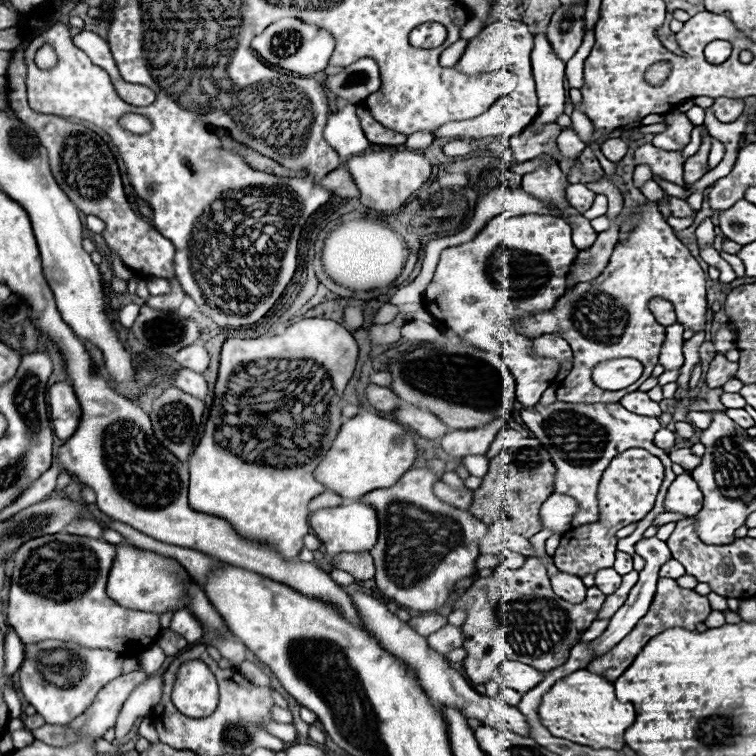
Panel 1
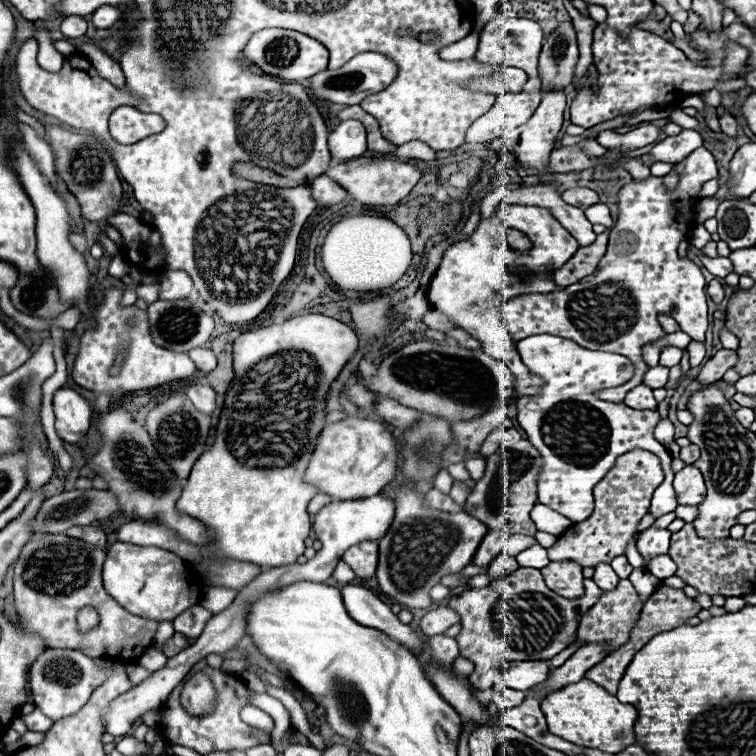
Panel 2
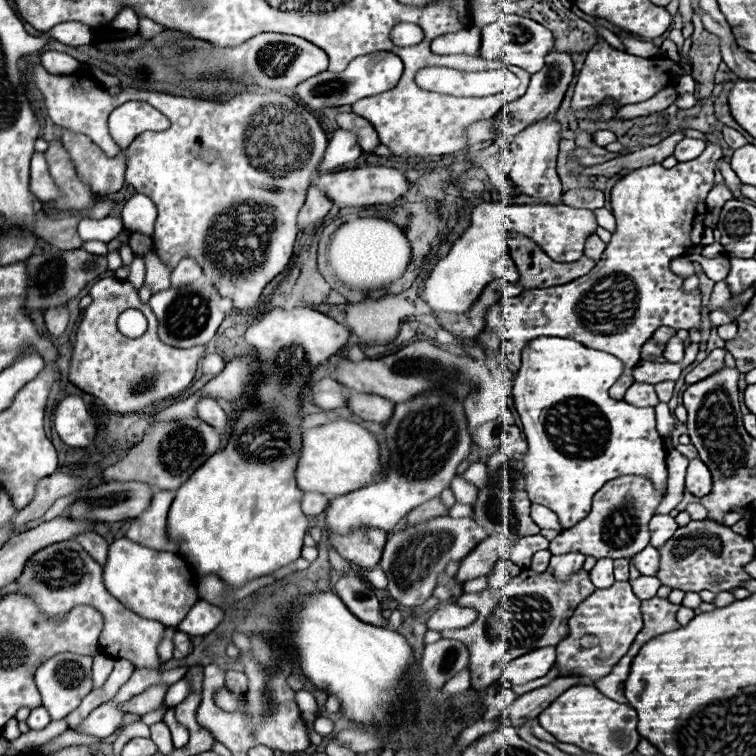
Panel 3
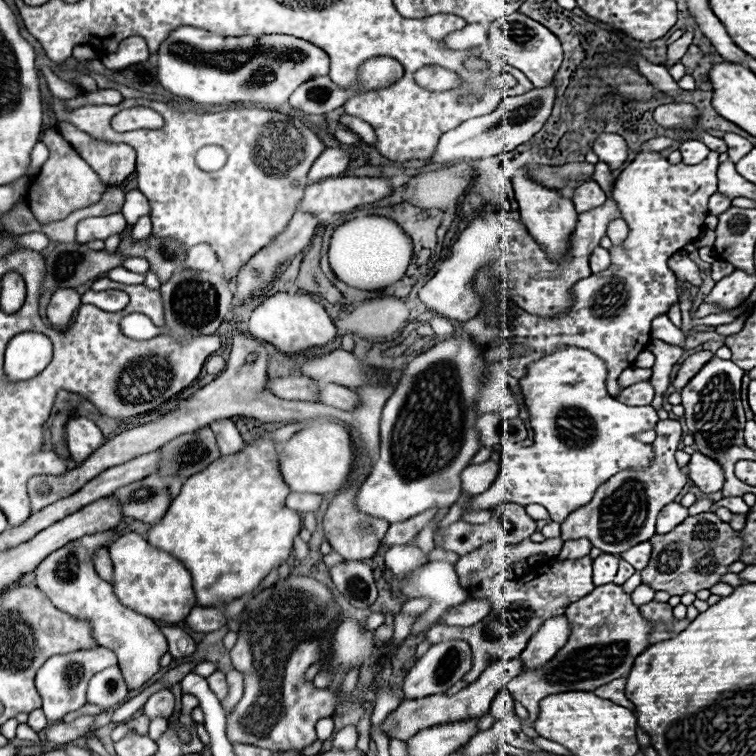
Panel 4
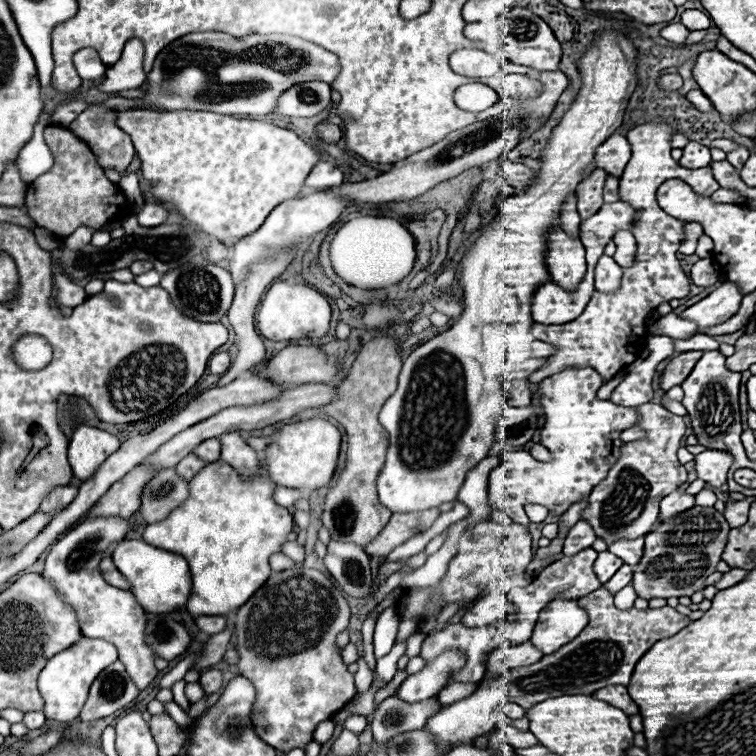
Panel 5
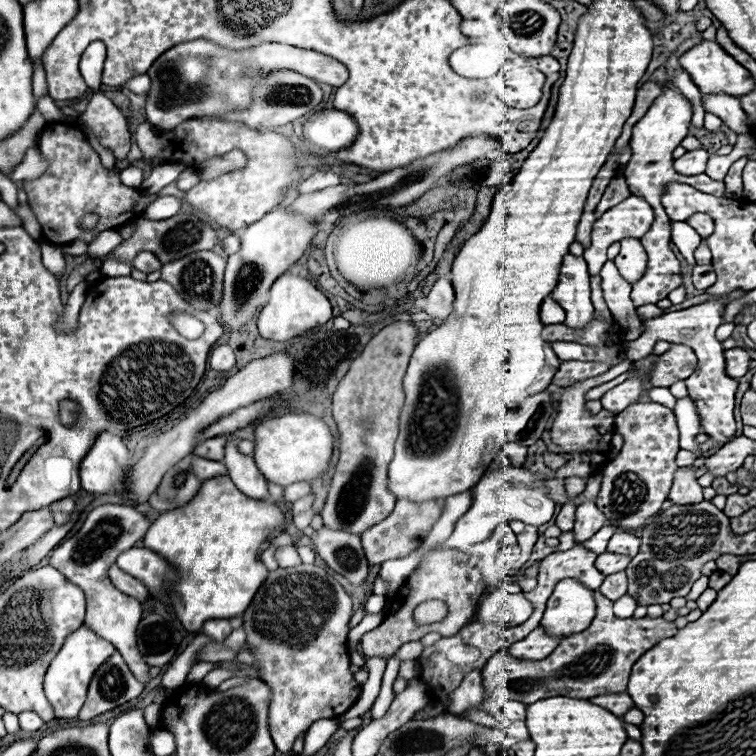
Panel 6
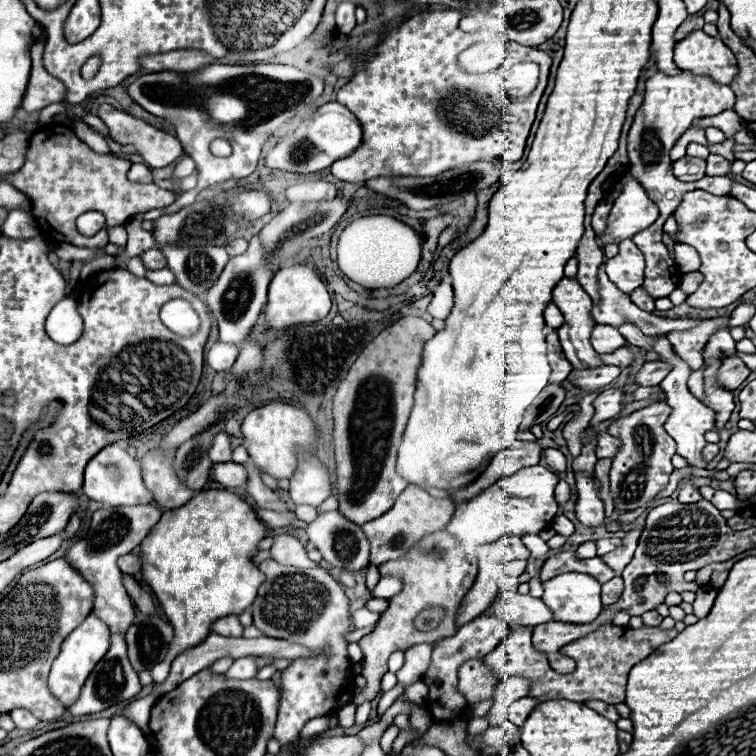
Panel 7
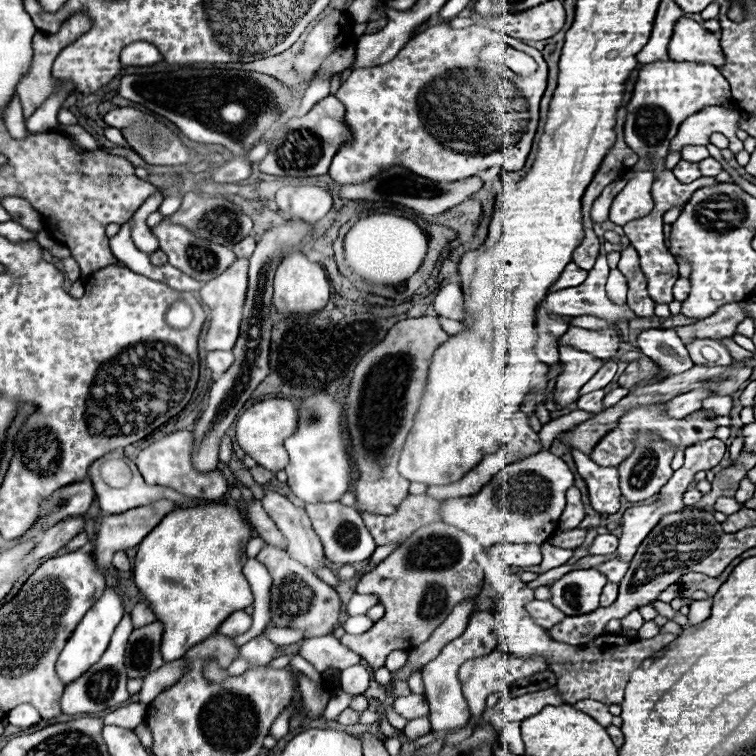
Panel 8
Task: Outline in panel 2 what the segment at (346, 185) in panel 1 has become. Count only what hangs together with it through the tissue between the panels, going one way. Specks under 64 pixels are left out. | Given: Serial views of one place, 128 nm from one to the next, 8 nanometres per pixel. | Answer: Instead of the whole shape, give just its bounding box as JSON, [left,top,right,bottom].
[312,176,346,208]

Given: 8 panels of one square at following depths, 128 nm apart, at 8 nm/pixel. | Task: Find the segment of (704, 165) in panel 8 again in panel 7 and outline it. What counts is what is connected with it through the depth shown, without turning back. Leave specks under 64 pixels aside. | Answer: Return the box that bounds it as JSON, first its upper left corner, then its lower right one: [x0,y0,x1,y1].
[706,154,730,176]

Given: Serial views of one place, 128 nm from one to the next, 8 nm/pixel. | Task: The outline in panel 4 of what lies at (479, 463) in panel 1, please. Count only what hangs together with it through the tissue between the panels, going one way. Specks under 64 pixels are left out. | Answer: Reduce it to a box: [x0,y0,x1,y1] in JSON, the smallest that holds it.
[462,460,498,496]

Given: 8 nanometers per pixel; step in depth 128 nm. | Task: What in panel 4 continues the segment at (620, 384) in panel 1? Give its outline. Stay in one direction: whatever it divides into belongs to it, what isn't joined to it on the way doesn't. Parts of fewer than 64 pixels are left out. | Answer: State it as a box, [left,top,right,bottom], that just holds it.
[462,348,658,524]

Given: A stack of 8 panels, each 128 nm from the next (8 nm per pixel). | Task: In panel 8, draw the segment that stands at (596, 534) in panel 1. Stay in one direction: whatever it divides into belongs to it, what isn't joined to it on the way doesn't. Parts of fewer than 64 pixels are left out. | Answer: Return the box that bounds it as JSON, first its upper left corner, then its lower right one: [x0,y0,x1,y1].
[618,386,714,502]

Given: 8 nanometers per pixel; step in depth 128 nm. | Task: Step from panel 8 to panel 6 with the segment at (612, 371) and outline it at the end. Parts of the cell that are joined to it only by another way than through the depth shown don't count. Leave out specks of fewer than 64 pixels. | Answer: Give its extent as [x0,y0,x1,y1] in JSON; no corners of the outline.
[552,360,610,386]

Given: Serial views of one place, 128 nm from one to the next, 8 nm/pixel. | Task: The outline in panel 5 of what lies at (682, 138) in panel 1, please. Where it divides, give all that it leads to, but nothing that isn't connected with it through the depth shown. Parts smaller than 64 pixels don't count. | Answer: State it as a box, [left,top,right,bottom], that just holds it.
[678,142,712,170]

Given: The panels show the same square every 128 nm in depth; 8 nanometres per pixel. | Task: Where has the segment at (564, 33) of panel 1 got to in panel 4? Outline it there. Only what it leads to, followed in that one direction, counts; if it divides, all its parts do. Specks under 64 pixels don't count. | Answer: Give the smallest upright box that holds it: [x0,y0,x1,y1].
[426,82,556,166]

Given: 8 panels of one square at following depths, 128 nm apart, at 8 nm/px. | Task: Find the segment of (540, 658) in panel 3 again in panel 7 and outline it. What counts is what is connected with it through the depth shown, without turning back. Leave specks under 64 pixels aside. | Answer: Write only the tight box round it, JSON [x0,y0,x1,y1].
[544,572,602,624]

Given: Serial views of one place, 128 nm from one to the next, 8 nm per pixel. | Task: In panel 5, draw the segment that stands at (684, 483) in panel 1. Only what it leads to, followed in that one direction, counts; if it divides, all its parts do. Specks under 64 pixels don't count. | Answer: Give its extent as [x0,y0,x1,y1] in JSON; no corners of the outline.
[694,450,734,488]

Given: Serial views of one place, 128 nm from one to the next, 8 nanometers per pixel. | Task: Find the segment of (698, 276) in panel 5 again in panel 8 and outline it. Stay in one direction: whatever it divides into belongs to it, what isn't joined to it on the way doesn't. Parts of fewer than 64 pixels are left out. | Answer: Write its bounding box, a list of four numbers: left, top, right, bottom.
[674,278,690,302]

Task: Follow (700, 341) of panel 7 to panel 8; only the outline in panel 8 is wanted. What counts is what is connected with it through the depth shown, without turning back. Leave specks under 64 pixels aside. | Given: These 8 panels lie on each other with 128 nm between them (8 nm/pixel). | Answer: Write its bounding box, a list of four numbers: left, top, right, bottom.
[676,304,748,344]

